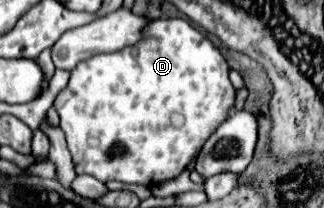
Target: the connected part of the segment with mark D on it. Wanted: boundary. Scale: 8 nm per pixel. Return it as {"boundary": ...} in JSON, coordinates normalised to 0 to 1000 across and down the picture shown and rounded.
{"boundary":[[[522,87],[522,96],[472,96],[454,144],[448,144],[448,192],[435,192],[435,212],[380,231],[367,250],[349,260],[299,260],[250,308],[238,308],[238,327],[219,337],[219,375],[213,404],[176,452],[170,471],[170,529],[188,567],[188,625],[207,654],[213,683],[213,731],[225,750],[225,788],[238,837],[281,837],[312,875],[336,875],[336,865],[367,865],[386,885],[441,885],[441,894],[485,894],[503,885],[515,865],[534,865],[546,846],[559,846],[577,798],[590,779],[608,769],[614,721],[627,712],[633,673],[657,644],[657,625],[670,606],[682,606],[707,558],[713,558],[713,519],[725,500],[725,423],[707,385],[707,317],[688,279],[688,260],[670,231],[651,231],[651,192],[639,192],[614,144],[602,144],[596,125],[571,115],[571,96],[559,87]]]}

